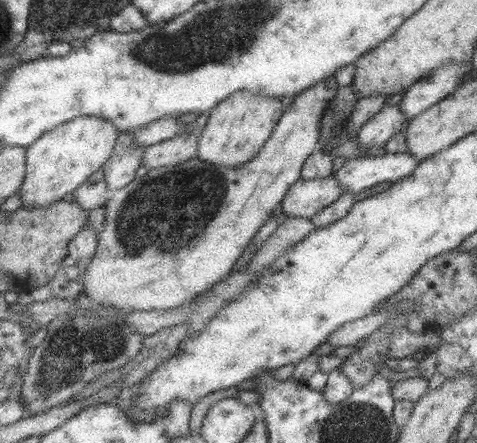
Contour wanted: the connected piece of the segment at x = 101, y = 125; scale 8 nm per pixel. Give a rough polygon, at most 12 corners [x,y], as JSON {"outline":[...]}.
{"outline":[[79,116],[27,148],[21,208],[71,198],[117,147],[106,117]]}

